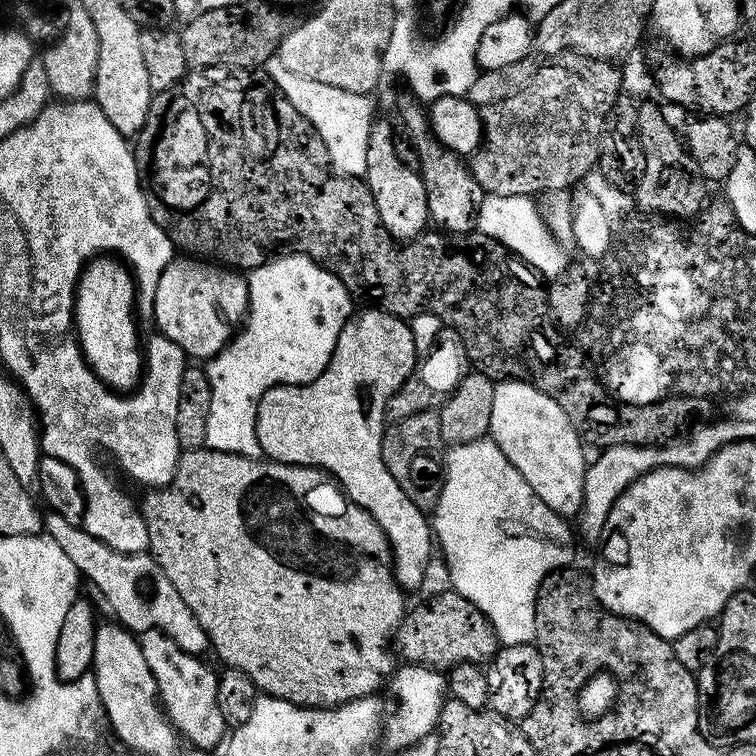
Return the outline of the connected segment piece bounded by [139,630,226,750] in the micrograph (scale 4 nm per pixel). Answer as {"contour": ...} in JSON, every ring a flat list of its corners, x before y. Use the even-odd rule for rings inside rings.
{"contour":[[145,632,139,637,142,654,146,654,146,666,154,674,160,691,160,703,173,728,191,747,207,750,219,745,226,736,226,725,218,710,216,693,217,673,199,656,190,654,166,634]]}

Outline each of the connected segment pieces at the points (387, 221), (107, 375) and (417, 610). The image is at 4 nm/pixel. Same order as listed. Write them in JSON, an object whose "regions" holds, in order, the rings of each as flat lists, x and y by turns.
{"regions":[[[377,119,370,130,363,179,374,194,378,214,394,240,401,242,415,240,429,227,426,186,415,167,407,168,400,161,400,156,396,153,396,144,392,141,392,128,384,120]],[[93,258,79,273,74,293,74,331,84,359,96,377,113,390,135,389,142,376,142,336,140,340,134,311,137,300,134,277,119,259]],[[454,590,440,592,421,604,416,604,405,611,402,622,396,627,396,634,392,637,391,647,401,661,409,664,425,664,428,668,447,670,461,664,470,662,481,666,498,651,498,641,494,626,488,617,474,606,462,594]]]}

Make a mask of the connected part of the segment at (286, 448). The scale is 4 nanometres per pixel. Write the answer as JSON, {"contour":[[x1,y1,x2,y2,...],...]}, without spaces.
{"contour":[[368,306,365,309,365,312,357,311,348,317,338,334,338,342,332,355,332,361,326,366,326,370,322,370,322,374,318,374,318,378,314,378,308,384,279,384,270,390,266,390,266,394,262,394,262,398,256,407,256,442,259,451,269,460,276,460,280,464,300,464,304,468,319,468,321,472,328,473,329,477,343,488,344,494,349,500,353,500,358,506,362,506,362,510,366,510,366,514,370,514,370,518,374,518,374,522,378,522,378,526,382,526,382,530,388,535,388,541,392,547,392,569,396,575,396,580,405,593,412,594,415,588,423,586,424,579,428,576,428,563,432,560,432,548,434,552,434,529,425,509,419,508,406,494,406,490,402,490,402,486,398,486,394,474,390,474,390,470,386,470,386,462,382,462,382,438,386,427,388,399,408,381,409,376,413,375,418,364,418,353,407,323,401,317,392,316,389,312,376,306]]}

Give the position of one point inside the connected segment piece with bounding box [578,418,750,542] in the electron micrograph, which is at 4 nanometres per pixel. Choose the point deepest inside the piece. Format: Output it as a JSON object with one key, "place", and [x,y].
{"place":[617,468]}

